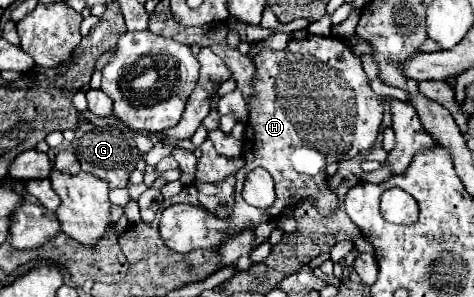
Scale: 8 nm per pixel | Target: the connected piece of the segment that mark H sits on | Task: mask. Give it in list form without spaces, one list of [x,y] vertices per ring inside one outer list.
[[[310,34],[306,39],[290,41],[285,50],[264,47],[253,61],[256,62],[256,100],[250,104],[244,158],[246,168],[262,166],[272,174],[276,182],[276,202],[266,210],[254,210],[254,206],[242,200],[242,190],[236,186],[232,220],[220,220],[204,212],[202,206],[168,206],[160,218],[160,234],[166,246],[176,252],[218,248],[228,232],[274,220],[310,196],[316,200],[316,208],[322,216],[332,216],[336,196],[328,190],[326,166],[364,154],[376,144],[382,124],[380,98],[370,88],[362,60],[338,38]]]

